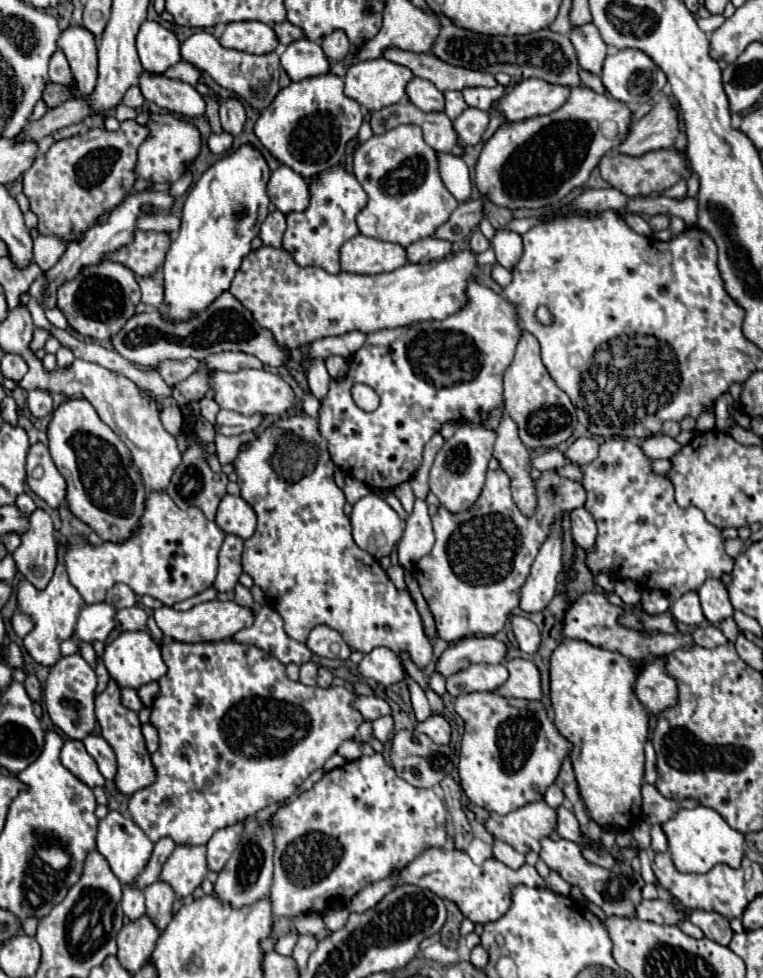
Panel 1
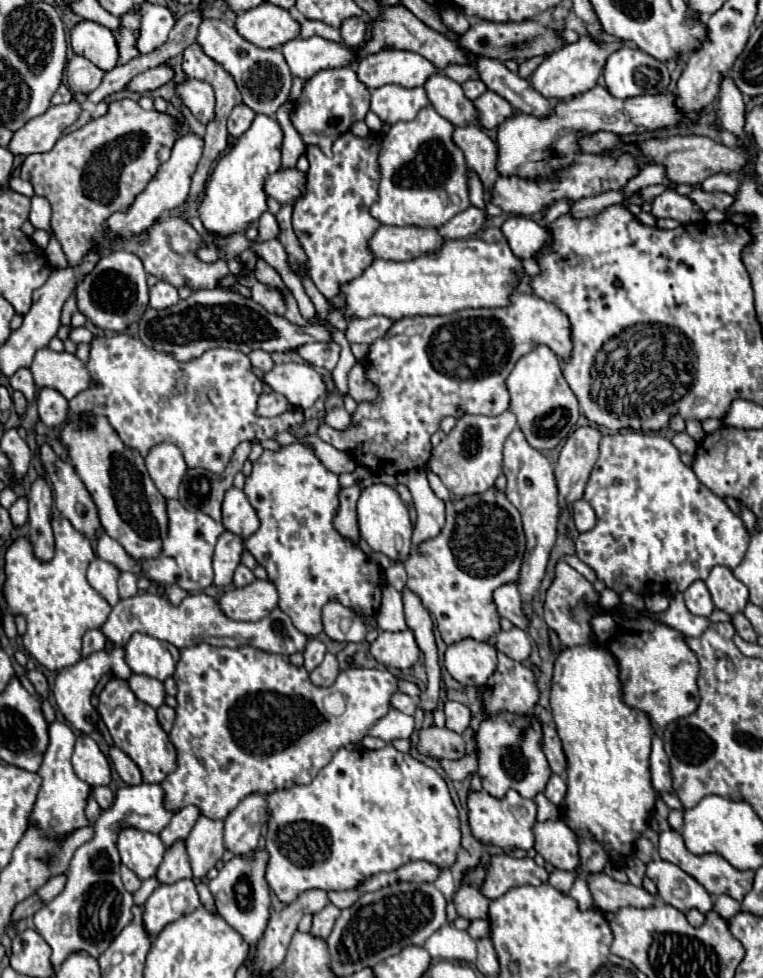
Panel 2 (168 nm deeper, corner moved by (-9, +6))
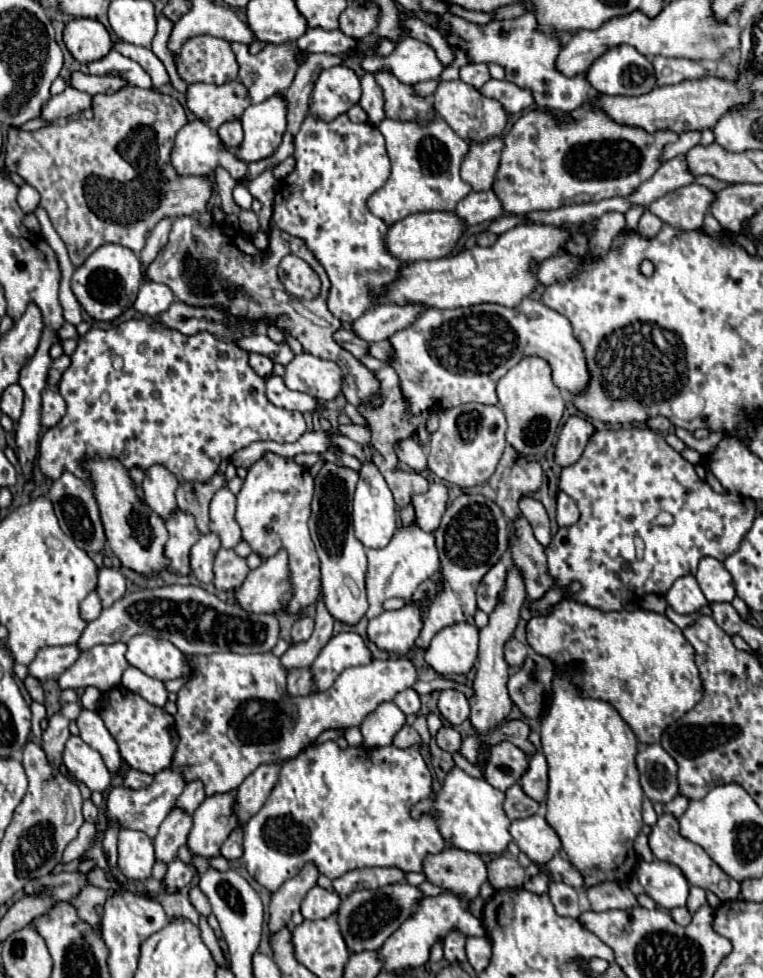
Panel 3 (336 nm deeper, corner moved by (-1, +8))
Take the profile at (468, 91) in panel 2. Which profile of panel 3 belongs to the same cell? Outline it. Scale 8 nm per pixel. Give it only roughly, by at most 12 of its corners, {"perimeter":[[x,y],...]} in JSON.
{"perimeter":[[486,63],[460,69],[460,79],[480,89],[488,79]]}

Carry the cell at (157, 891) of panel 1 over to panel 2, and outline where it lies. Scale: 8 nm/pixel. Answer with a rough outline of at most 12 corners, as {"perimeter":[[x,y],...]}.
{"perimeter":[[184,841],[172,845],[154,875],[162,885],[190,879]]}

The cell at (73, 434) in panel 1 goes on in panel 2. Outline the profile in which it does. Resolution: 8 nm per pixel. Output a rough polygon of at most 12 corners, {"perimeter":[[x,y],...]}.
{"perimeter":[[102,417],[60,439],[104,531],[150,559],[168,531],[144,457]]}

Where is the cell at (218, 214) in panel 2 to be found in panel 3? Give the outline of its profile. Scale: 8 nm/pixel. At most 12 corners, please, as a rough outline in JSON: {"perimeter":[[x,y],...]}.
{"perimeter":[[288,101],[250,105],[234,151],[250,163],[274,153],[286,131]]}

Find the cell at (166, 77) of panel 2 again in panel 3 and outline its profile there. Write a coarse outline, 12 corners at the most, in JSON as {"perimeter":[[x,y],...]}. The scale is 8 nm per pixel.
{"perimeter":[[70,75],[70,87],[90,95],[114,93],[126,83],[118,77]]}

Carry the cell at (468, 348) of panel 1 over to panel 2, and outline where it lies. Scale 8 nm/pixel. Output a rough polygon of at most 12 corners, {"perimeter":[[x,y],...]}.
{"perimeter":[[536,295],[406,317],[370,345],[378,387],[318,437],[372,473],[424,469],[446,415],[496,417],[532,345],[568,357]]}

